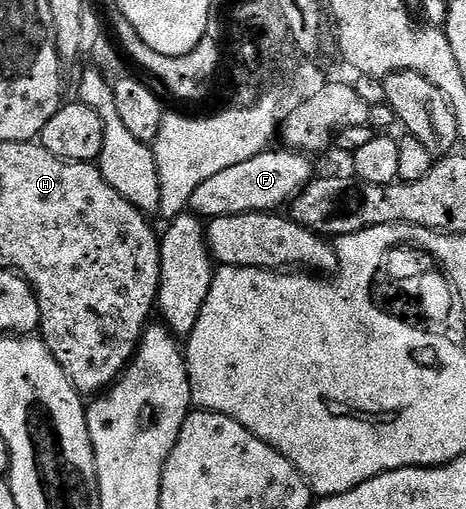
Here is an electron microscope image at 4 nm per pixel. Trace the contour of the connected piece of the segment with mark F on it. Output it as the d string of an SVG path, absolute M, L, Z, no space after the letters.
M266 150L247 158L247 162L235 162L227 170L219 170L207 182L203 182L191 194L188 211L208 222L215 218L247 214L248 212L276 213L284 209L299 195L310 180L314 179L313 164L308 155L292 150L272 152Z

